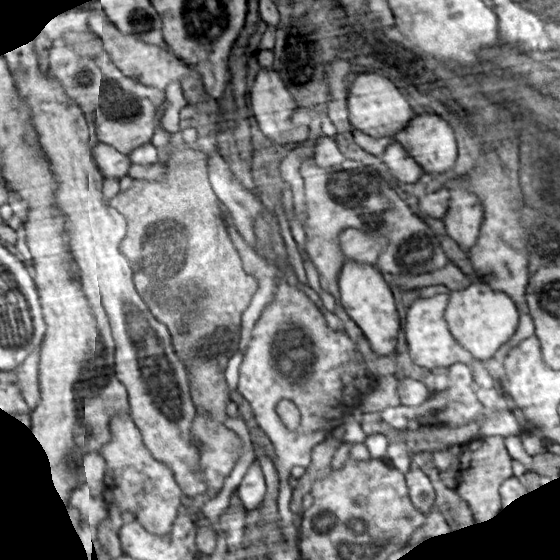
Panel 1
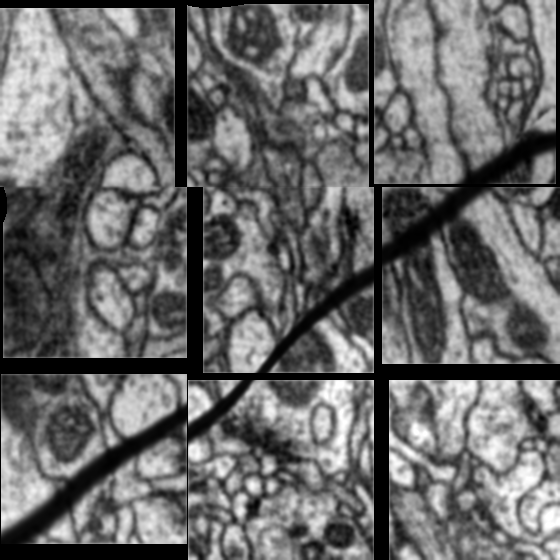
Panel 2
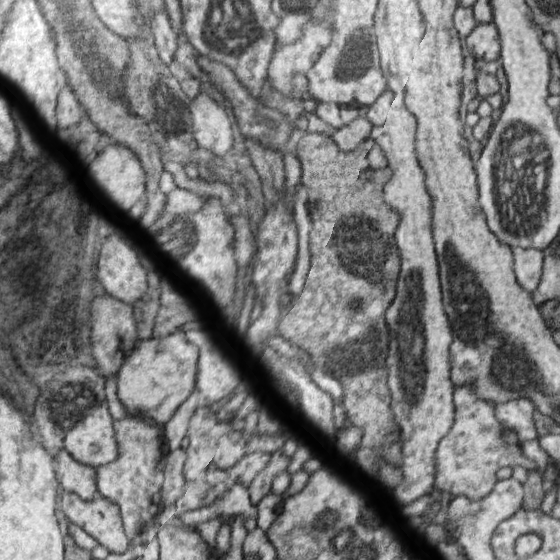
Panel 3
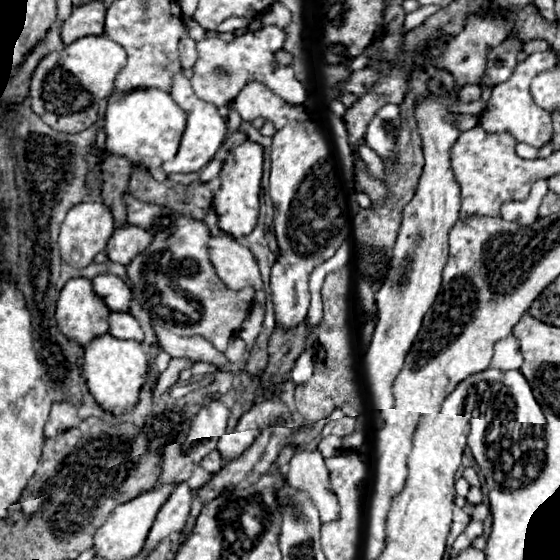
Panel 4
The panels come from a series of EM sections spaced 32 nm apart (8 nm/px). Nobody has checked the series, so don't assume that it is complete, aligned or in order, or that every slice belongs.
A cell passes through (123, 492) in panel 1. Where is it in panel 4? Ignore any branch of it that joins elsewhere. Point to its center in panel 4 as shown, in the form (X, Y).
(490, 176)

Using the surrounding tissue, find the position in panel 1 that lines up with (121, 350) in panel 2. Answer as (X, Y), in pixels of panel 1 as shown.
(479, 260)

